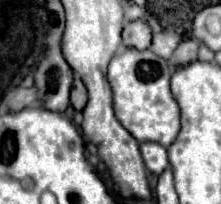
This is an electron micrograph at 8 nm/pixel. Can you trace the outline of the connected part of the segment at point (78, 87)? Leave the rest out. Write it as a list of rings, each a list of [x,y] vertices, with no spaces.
[[[75,78],[73,88],[71,88],[71,106],[75,110],[83,110],[85,104],[87,104],[87,88],[81,82],[81,78]]]

